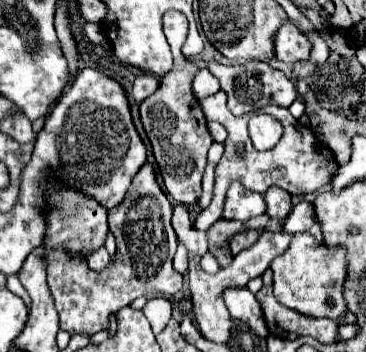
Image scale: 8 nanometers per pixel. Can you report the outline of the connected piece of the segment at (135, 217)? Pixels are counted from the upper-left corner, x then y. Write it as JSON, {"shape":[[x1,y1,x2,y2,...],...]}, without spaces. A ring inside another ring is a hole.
{"shape":[[145,164,133,178,131,188,127,190,127,196,123,198,123,202,109,210,109,228,117,240,117,252,111,258,111,262,107,264,107,268,103,268,103,272,95,272,87,266,87,262,83,258,75,258,69,256,67,250,63,248,53,248,51,252,45,252,45,260,47,260,47,284,51,290,51,296,55,300,55,308,59,312,59,326,61,330,67,330,71,336,73,334,95,334,101,332,109,326,111,316,115,316,119,312,119,308,129,306,135,298,145,296,149,292,167,292,171,296,175,296,181,288,183,288,183,276,179,272,175,272,173,268,173,256,177,250,177,236,171,228,171,202,165,196,165,192,159,188,157,180,155,180,155,172,149,164]]}

